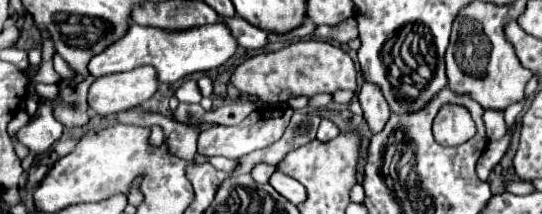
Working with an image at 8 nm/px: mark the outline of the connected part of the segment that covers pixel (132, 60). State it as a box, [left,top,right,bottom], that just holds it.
[88,23,238,83]

